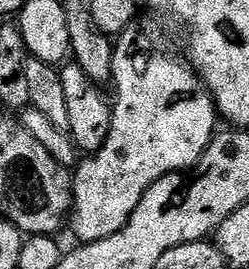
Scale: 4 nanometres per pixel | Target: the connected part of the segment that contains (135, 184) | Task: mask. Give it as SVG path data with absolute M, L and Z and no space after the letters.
M125 31L123 35L117 36L114 43L110 74L114 95L112 91L108 141L104 141L99 151L83 158L72 171L74 206L68 216L68 227L69 230L74 230L79 244L95 243L124 229L136 205L140 205L144 193L148 193L148 189L165 175L189 171L197 164L216 134L214 99L193 67L185 58L177 59L172 52L154 47L148 36L137 35L136 31Z

